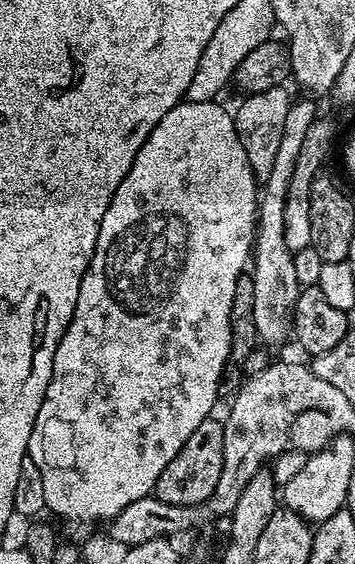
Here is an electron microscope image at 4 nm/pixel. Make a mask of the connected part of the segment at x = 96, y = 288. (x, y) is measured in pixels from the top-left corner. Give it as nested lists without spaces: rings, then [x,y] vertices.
[[[223,116],[223,136],[213,134],[209,136],[211,140],[203,134],[167,134],[165,128],[167,124],[159,122],[157,128],[149,132],[145,144],[141,144],[141,152],[137,152],[137,160],[133,160],[133,168],[129,168],[125,180],[121,180],[101,220],[95,255],[91,257],[91,263],[87,265],[81,280],[81,288],[77,292],[77,308],[73,308],[73,320],[65,336],[61,336],[61,344],[57,344],[57,352],[53,356],[53,376],[29,436],[27,453],[33,464],[37,464],[41,484],[45,484],[47,510],[59,518],[68,518],[71,522],[110,523],[117,512],[121,512],[121,508],[129,508],[133,500],[141,500],[154,491],[157,476],[165,472],[165,464],[177,456],[181,444],[189,440],[193,428],[197,428],[201,420],[212,417],[214,410],[211,409],[219,398],[219,377],[223,374],[223,365],[227,366],[229,362],[230,308],[237,278],[248,269],[253,254],[261,190],[254,172],[249,168],[249,156],[245,156],[245,148],[241,148],[233,116]]]

